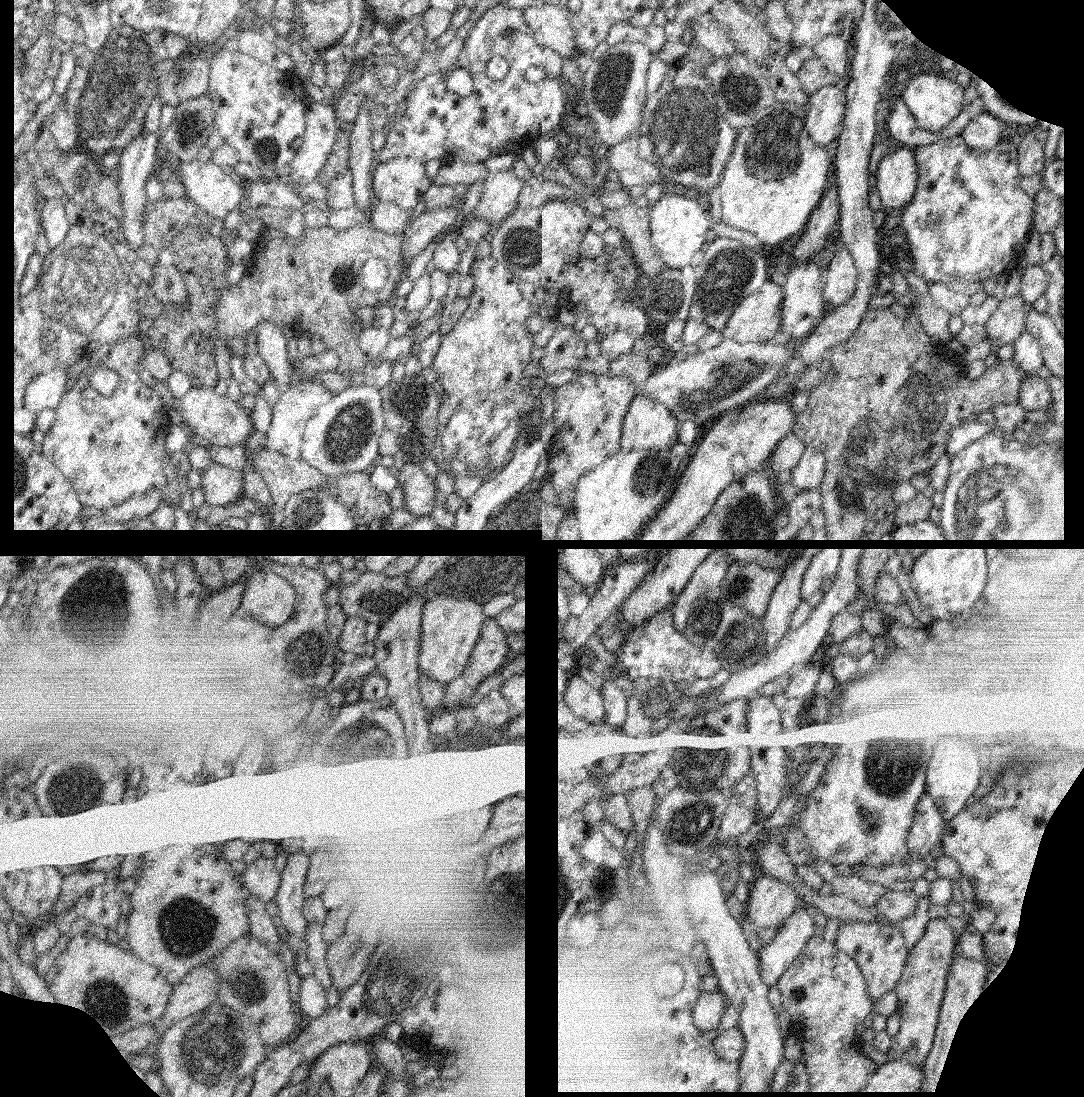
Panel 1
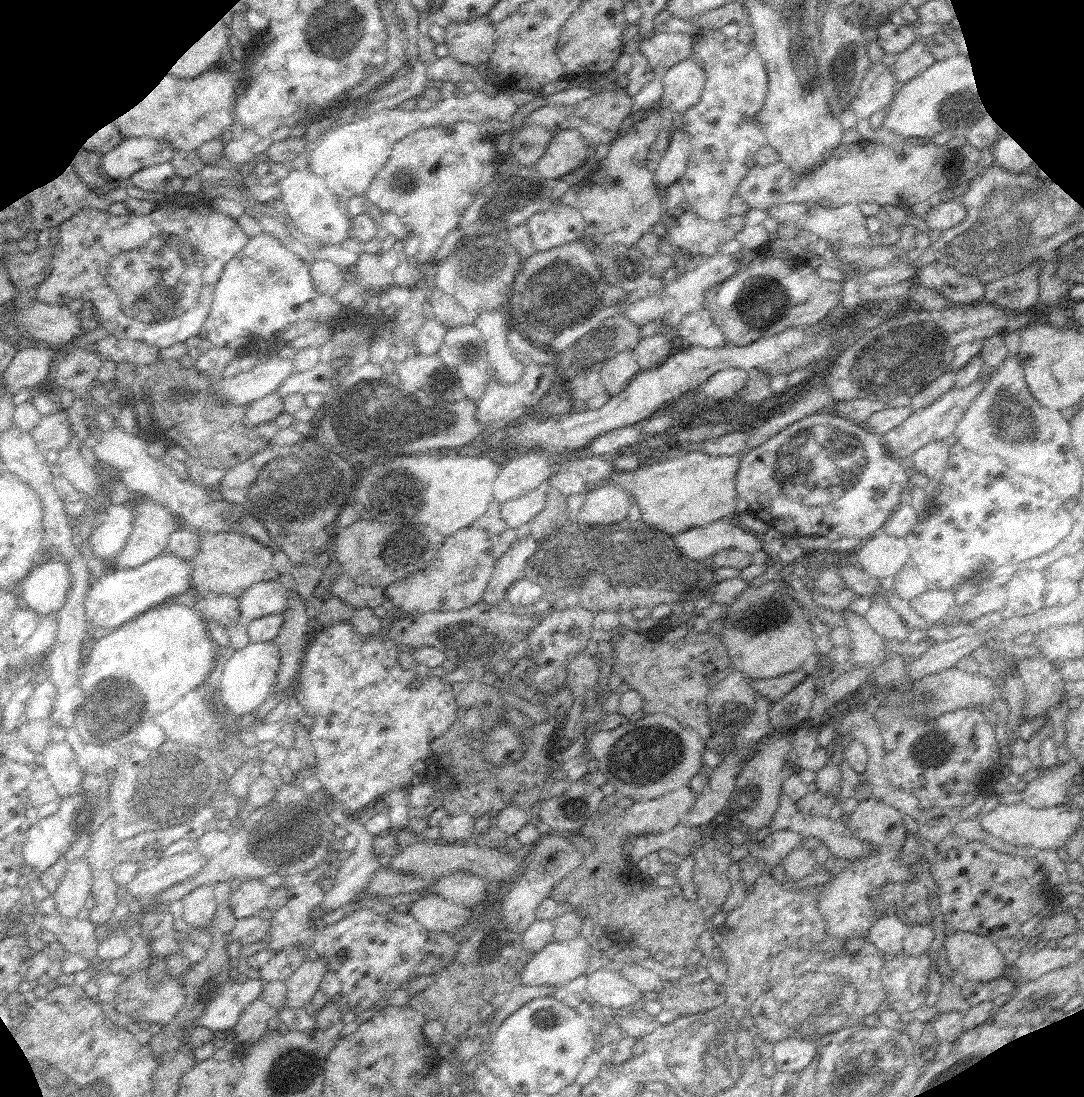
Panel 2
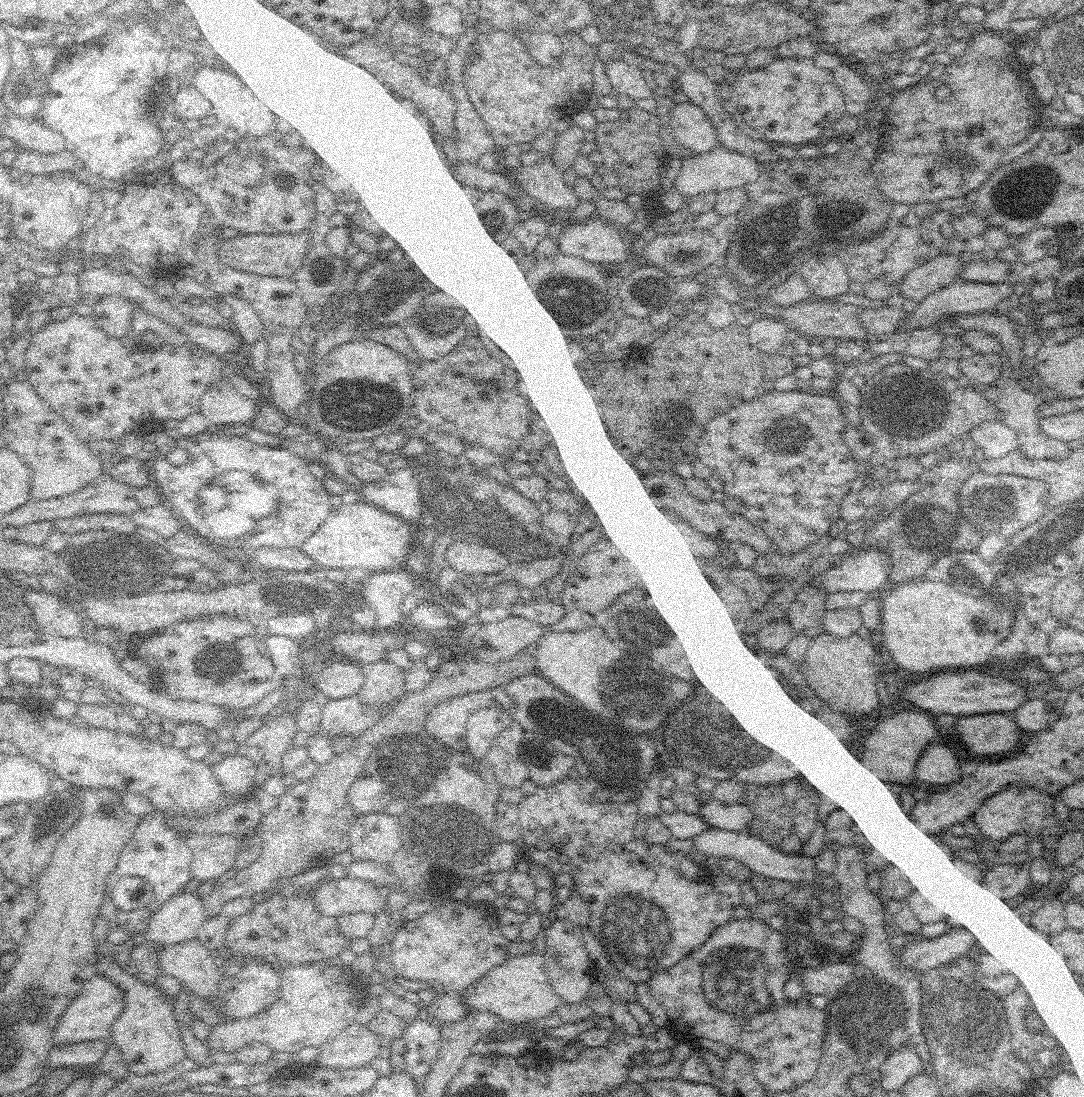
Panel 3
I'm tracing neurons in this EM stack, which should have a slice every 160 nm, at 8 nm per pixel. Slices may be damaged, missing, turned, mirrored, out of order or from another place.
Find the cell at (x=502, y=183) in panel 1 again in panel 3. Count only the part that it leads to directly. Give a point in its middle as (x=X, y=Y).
(x=967, y=299)

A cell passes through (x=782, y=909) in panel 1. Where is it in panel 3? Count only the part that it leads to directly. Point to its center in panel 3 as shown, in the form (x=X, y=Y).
(x=345, y=897)

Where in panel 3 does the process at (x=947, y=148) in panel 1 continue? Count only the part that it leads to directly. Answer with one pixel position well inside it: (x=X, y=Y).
(x=1017, y=809)

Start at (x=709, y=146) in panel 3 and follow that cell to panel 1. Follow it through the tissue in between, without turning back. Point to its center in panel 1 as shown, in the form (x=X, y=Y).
(x=210, y=187)

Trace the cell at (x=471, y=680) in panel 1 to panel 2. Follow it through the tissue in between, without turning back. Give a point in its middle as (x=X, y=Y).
(x=607, y=505)

